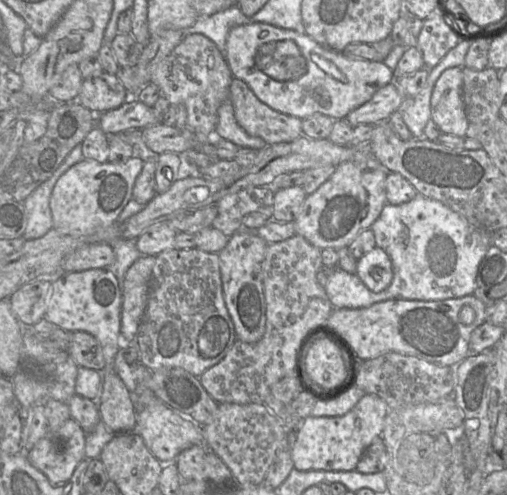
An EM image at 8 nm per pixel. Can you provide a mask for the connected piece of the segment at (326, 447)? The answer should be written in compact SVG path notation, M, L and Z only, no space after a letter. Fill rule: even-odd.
M365 394L355 407L340 417L314 417L309 416L301 420L301 429L291 448L291 457L294 468L300 471L352 471L361 459L364 451L371 445L376 437L382 435L385 419L389 413L386 402L376 394Z

